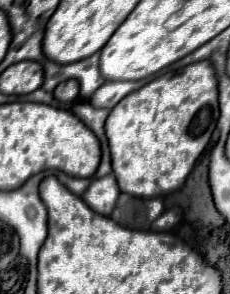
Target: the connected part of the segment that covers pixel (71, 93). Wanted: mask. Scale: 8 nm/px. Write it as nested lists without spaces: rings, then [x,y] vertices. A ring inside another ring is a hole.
[[[77,80],[61,82],[61,84],[53,90],[53,96],[55,96],[59,102],[75,102],[77,96],[79,96],[79,82],[77,82]]]

